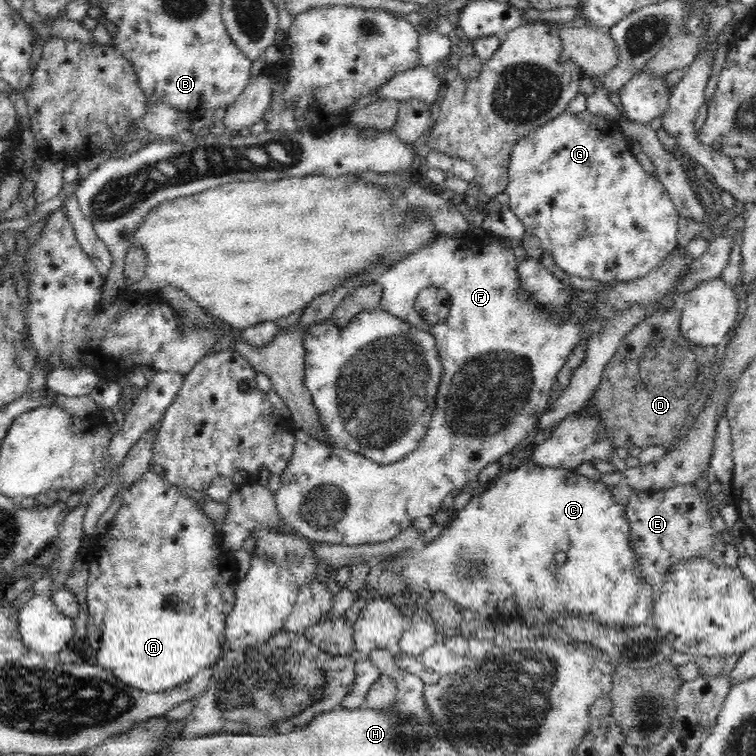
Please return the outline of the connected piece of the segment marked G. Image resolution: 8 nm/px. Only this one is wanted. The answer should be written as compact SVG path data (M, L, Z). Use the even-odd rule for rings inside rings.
M582 111L578 114L564 112L547 122L544 126L538 127L532 133L527 134L518 141L518 145L513 149L508 168L509 182L506 187L506 194L510 202L508 208L520 222L523 222L525 232L537 236L541 240L543 250L552 256L556 266L570 276L594 280L599 283L628 282L645 276L654 270L658 261L677 248L677 222L680 218L678 208L672 202L669 192L665 189L657 177L652 177L644 171L638 163L636 156L631 150L631 145L622 136L617 121L600 117L590 111Z

